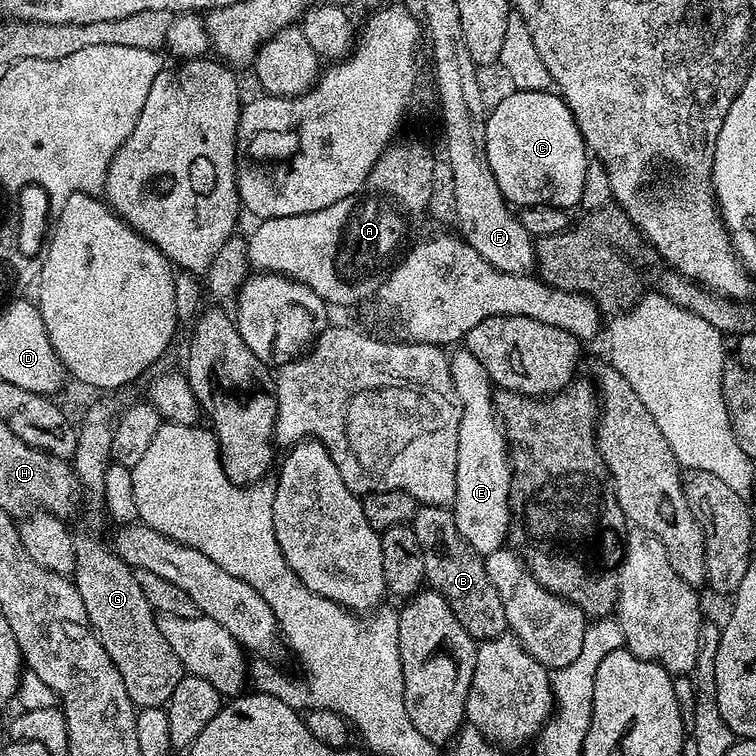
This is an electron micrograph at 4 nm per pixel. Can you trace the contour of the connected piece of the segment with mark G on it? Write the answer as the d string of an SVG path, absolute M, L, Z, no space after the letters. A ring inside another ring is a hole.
M77 531L72 541L76 589L82 594L90 626L96 631L106 654L110 654L110 662L114 662L118 674L122 674L122 682L126 682L126 694L130 694L133 704L140 710L167 705L185 670L166 638L162 638L162 630L156 625L157 613L146 594L142 594L134 569L92 532Z

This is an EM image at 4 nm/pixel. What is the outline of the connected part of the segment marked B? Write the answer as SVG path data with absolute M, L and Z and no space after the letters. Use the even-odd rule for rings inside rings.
M429 504L417 507L410 526L414 534L418 534L418 546L422 546L424 551L425 581L430 585L431 591L446 598L450 610L454 610L458 622L462 622L473 640L483 642L505 635L508 619L502 598L498 598L498 590L494 590L486 574L484 557L468 545L462 534L458 534L458 526L451 511Z

